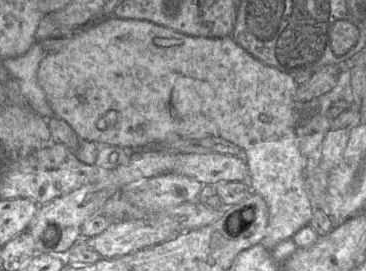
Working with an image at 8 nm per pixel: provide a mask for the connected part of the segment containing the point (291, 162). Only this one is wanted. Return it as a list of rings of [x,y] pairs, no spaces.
[[[111,16],[97,24],[77,31],[71,41],[60,51],[48,54],[40,63],[37,78],[39,85],[46,94],[54,117],[65,120],[81,140],[136,149],[152,145],[169,136],[180,135],[192,138],[219,137],[238,146],[242,151],[242,158],[248,167],[248,183],[251,189],[259,194],[268,206],[268,226],[266,234],[260,242],[266,249],[274,249],[277,244],[291,239],[298,230],[309,225],[314,205],[305,190],[305,165],[307,158],[300,151],[300,140],[296,135],[297,105],[295,92],[298,85],[290,74],[254,58],[239,46],[231,36],[218,38],[194,37],[148,20],[120,19]]]

